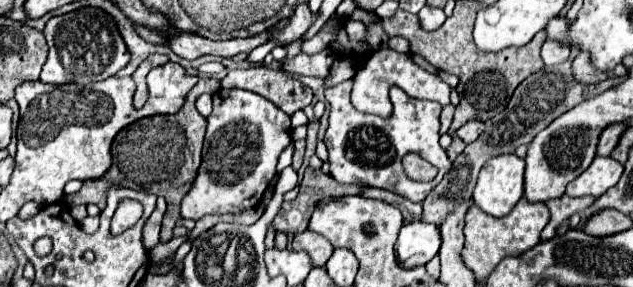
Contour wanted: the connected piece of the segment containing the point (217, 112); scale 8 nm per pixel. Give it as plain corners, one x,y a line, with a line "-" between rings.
220,88
214,94
214,110
208,116
208,130
204,138
204,150
202,150
202,164
198,168
198,174
194,178
194,184
182,198
182,218
200,220
206,214
228,214
228,212
244,212
248,208
254,208
260,204
262,194
268,186
268,182
276,174
276,164
282,154
282,150
290,142
290,116
276,108
270,100
262,98
260,94
248,92
248,90
226,90

